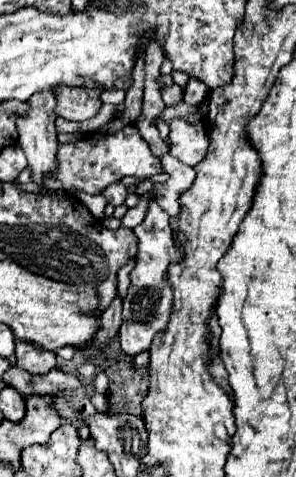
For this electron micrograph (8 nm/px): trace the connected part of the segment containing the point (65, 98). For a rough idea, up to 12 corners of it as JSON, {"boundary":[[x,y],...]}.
{"boundary":[[57,87],[55,113],[67,121],[91,119],[101,87]]}

